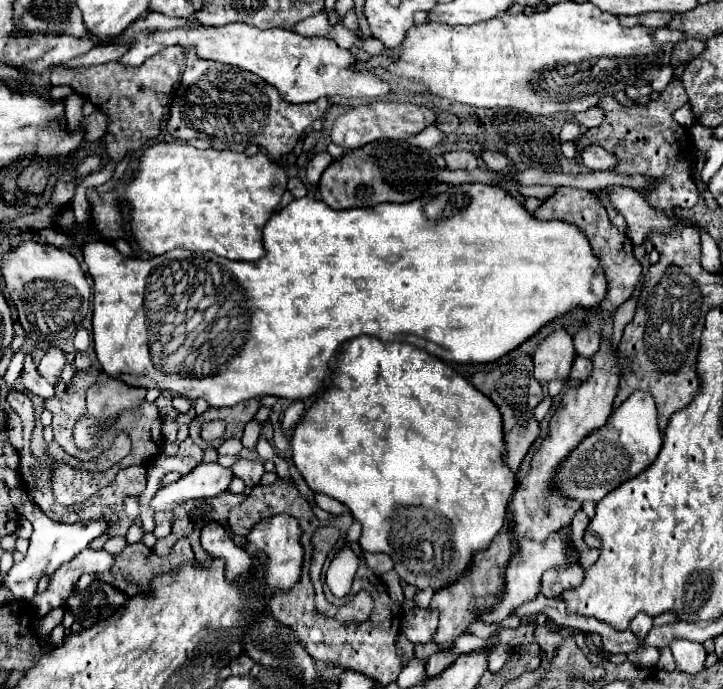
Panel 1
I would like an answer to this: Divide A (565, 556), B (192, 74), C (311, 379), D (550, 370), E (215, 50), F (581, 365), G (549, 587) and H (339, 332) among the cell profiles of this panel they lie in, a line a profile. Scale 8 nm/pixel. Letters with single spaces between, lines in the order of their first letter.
A
B
C H
D
E
F
G

